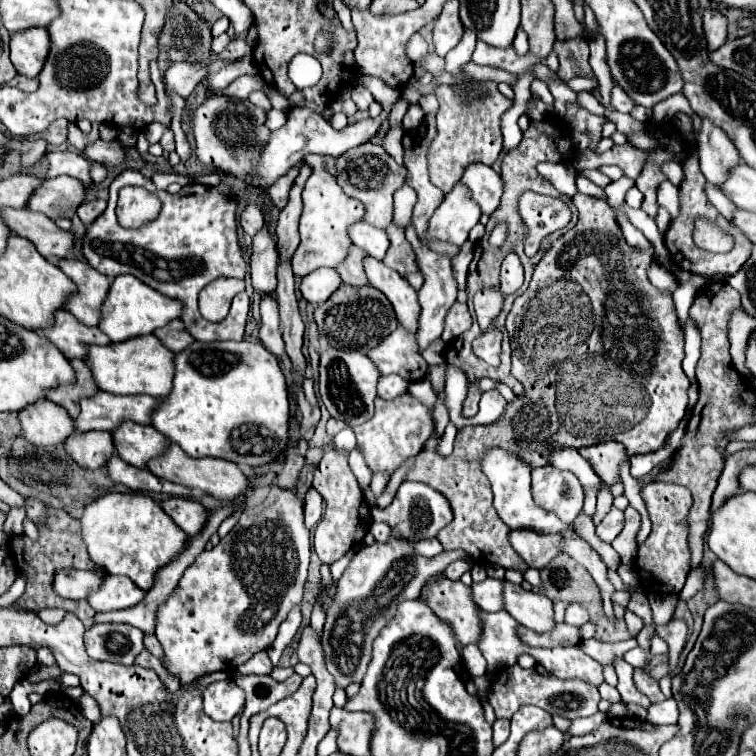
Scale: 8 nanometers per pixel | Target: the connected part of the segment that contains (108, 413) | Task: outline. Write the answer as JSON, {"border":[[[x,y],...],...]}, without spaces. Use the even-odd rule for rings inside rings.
{"border":[[[99,390],[93,398],[81,400],[81,414],[75,420],[75,430],[113,432],[125,420],[151,424],[151,414],[157,410],[159,402],[161,400],[153,396],[117,396]]]}

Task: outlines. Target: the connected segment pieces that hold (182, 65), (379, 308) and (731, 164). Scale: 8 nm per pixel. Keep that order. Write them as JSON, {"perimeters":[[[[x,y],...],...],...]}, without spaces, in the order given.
{"perimeters":[[[[175,62],[165,72],[165,80],[168,88],[187,98],[205,74],[207,64],[203,62]]],[[[343,284],[327,302],[315,308],[315,322],[319,332],[327,336],[327,342],[341,350],[361,350],[367,354],[383,338],[387,338],[399,324],[393,312],[391,302],[373,286],[347,286]]],[[[703,120],[697,144],[699,144],[699,162],[703,176],[713,186],[721,188],[731,168],[735,168],[741,162],[739,152],[735,150],[727,134],[723,134],[723,130],[719,130],[711,120]]]]}

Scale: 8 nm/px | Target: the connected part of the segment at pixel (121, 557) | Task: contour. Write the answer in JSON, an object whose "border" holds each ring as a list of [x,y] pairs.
{"border":[[[111,492],[85,506],[81,530],[93,562],[103,566],[107,574],[129,576],[141,590],[149,590],[153,586],[157,570],[179,556],[189,540],[189,536],[165,514],[157,502],[153,502],[151,496],[135,492]]]}

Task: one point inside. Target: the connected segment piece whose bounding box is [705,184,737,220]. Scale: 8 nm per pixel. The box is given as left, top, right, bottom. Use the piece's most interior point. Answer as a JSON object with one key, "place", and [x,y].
{"place":[716,197]}

